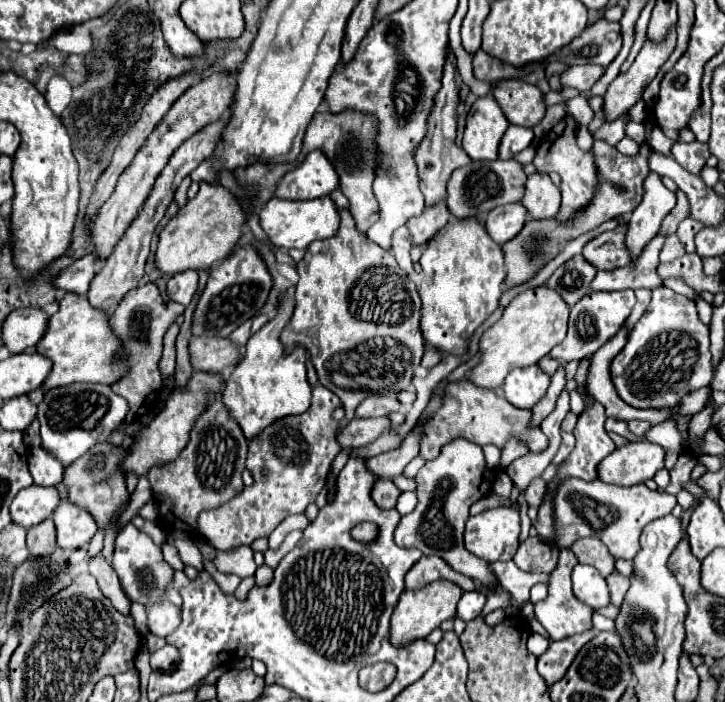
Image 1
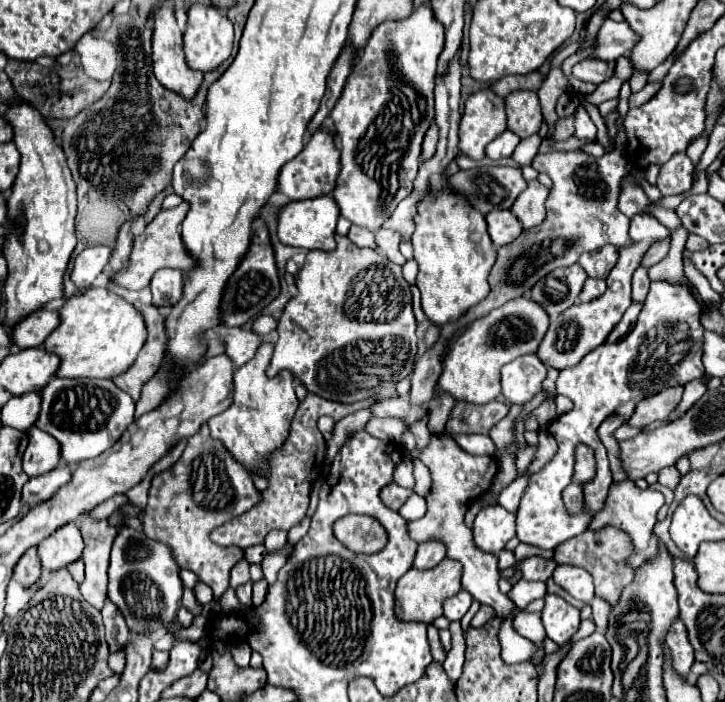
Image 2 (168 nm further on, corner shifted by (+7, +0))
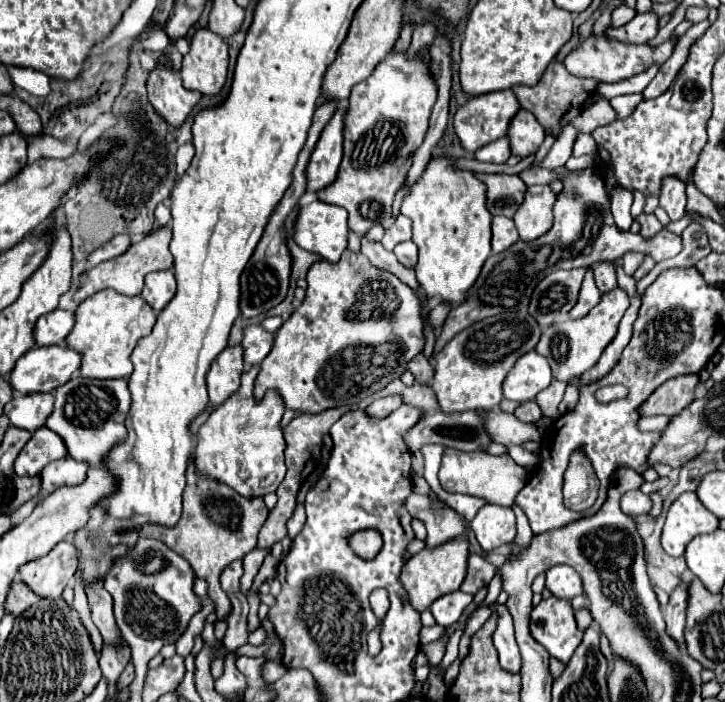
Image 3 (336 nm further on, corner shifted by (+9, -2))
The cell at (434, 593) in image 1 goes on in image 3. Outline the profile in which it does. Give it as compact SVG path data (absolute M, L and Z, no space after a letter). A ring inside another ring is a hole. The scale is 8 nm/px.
M459 535L453 541L447 541L437 547L425 547L417 555L413 555L401 571L401 583L409 593L409 601L417 611L429 609L429 605L451 591L457 591L465 579L467 571L467 557L469 557L469 539L467 535Z

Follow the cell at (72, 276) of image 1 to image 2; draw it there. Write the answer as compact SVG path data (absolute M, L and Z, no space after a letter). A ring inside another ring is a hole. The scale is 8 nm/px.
M103 245L87 247L75 259L75 265L71 271L71 281L77 287L89 287L97 279L97 275L103 273L109 257L111 257L111 247L103 247Z

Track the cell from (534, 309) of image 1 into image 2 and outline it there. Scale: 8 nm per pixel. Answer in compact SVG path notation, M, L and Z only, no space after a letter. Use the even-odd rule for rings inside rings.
M511 299L509 303L505 303L505 307L493 309L489 315L473 321L473 325L451 345L443 361L443 373L439 377L441 389L451 393L455 399L463 399L469 403L493 401L501 393L501 367L521 355L535 353L547 329L547 311L531 299Z

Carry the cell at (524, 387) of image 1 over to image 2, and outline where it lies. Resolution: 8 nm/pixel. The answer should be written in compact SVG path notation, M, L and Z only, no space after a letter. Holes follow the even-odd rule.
M523 355L501 369L501 387L509 403L527 403L539 391L547 375L547 367L537 355Z

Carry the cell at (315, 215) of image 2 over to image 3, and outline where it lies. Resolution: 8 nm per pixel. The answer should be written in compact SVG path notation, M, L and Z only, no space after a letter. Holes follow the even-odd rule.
M313 201L297 217L295 243L321 255L329 263L337 263L347 249L347 235L347 211L343 207Z

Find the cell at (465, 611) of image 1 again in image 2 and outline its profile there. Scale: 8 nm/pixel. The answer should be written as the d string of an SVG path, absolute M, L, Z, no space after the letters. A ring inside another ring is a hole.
M461 589L457 595L453 595L453 597L449 597L449 599L445 601L445 605L443 605L443 615L445 615L449 621L459 621L459 619L469 611L471 599L473 599L473 597L471 597L465 589Z

